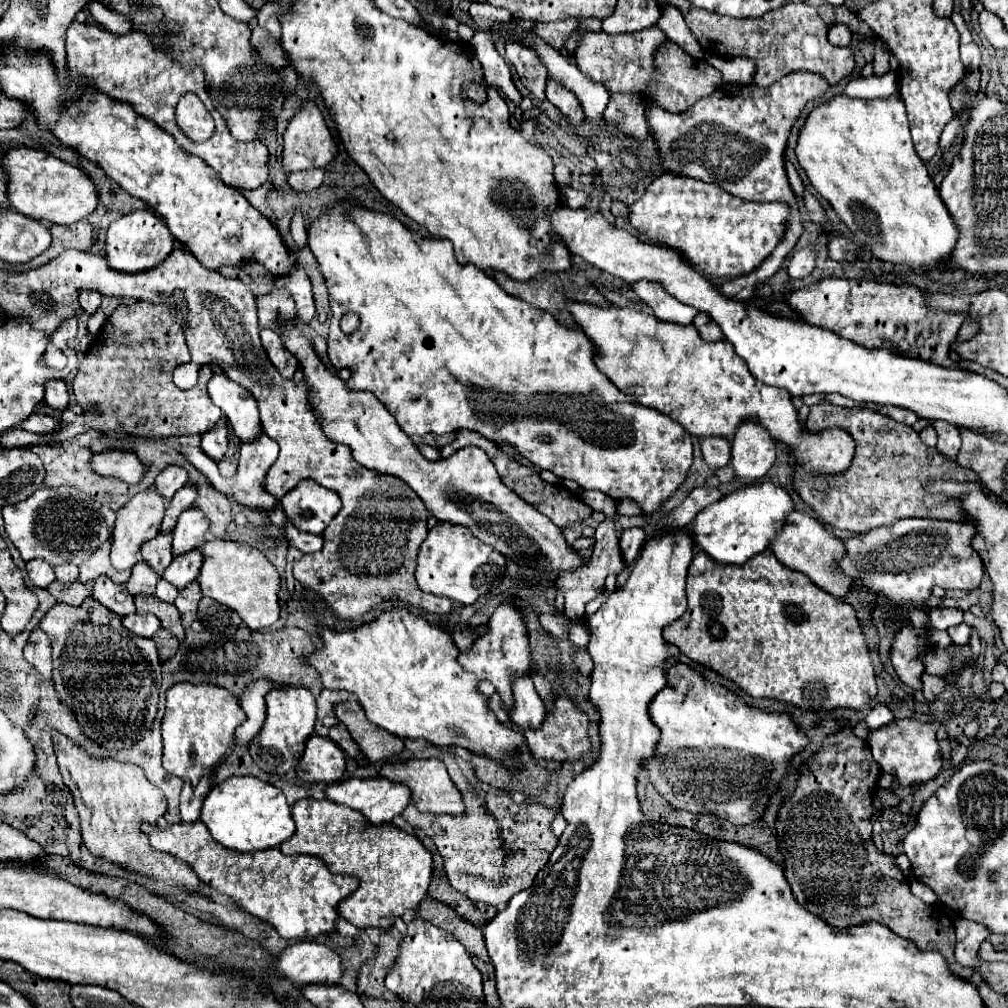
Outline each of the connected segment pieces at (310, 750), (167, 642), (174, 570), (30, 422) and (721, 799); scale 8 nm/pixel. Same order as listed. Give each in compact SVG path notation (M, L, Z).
M311 735L297 763L297 777L305 783L333 783L345 773L345 755L331 739Z
M163 627L153 635L153 641L155 641L155 645L157 645L157 649L159 649L159 657L161 657L163 661L169 659L169 657L173 657L173 653L175 653L177 647L179 647L177 637L173 637L173 633L169 633L169 629L163 629Z
M195 549L189 553L181 553L181 557L173 557L173 561L163 573L163 579L181 589L197 577L199 569L201 569L201 551Z
M29 415L25 423L21 423L23 429L31 433L55 433L57 431L57 417L49 415Z
M675 663L667 671L667 685L651 701L649 715L653 723L661 729L657 757L653 757L645 765L657 791L675 809L715 815L731 821L733 825L749 825L761 819L771 795L775 793L775 779L783 779L787 775L791 759L809 745L805 729L799 727L789 713L771 713L751 707L743 703L743 699L731 689L725 689L723 685L705 679L697 669L685 663Z

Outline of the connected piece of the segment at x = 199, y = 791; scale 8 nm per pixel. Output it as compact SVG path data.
M205 775L199 785L193 787L189 783L183 785L183 791L181 791L181 821L197 821L199 819L199 811L201 811L201 803L203 803L203 797L209 793L209 785L211 785L211 775Z

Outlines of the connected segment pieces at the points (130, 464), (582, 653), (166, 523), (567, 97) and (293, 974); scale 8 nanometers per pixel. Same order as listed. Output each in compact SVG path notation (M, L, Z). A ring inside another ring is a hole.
M109 449L97 453L91 465L93 471L97 471L99 475L111 475L125 483L139 483L145 473L145 467L137 459L137 455L133 451L123 451L123 449Z
M579 649L575 653L575 665L583 675L589 675L593 671L593 663L591 663L591 657L589 657L587 649Z
M187 481L183 485L183 489L179 489L173 499L169 501L169 507L165 511L165 517L163 517L163 523L161 523L161 531L167 533L167 531L173 531L175 523L177 523L177 517L181 511L189 509L197 499L197 485L193 485L193 481Z
M549 79L549 83L547 83L547 99L569 119L569 123L579 125L583 121L585 115L583 115L579 101L575 99L575 95L553 79Z
M315 941L289 945L277 961L277 971L295 985L339 983L343 977L341 957L327 945Z

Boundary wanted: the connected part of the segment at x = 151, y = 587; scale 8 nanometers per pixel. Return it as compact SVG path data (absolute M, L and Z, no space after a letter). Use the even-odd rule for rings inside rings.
M141 559L133 567L133 573L131 573L131 577L129 577L125 587L127 587L127 591L131 595L137 595L137 593L155 593L155 585L157 585L159 579L161 577L155 573L155 569Z

